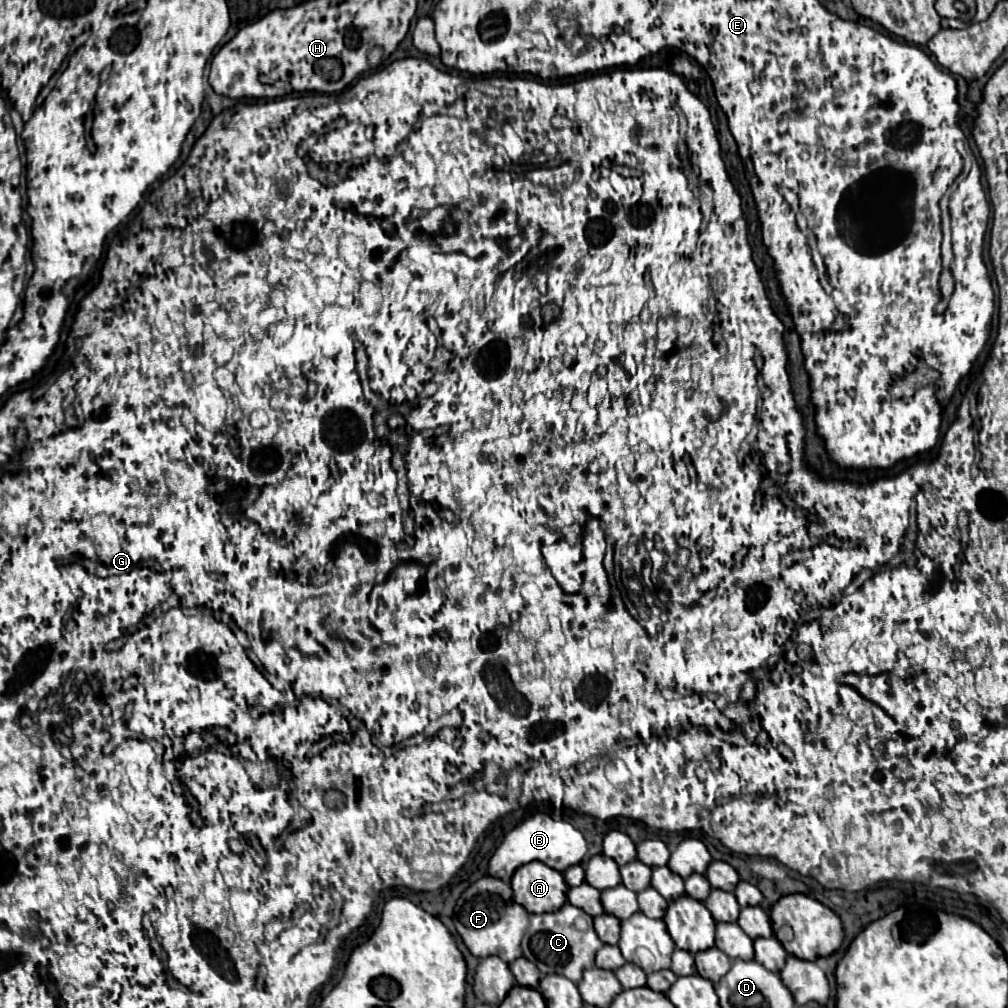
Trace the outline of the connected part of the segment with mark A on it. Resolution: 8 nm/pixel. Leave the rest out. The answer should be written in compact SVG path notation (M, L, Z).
M527 863L515 871L511 879L515 901L529 913L557 911L567 901L569 885L563 873L547 867L545 863Z

